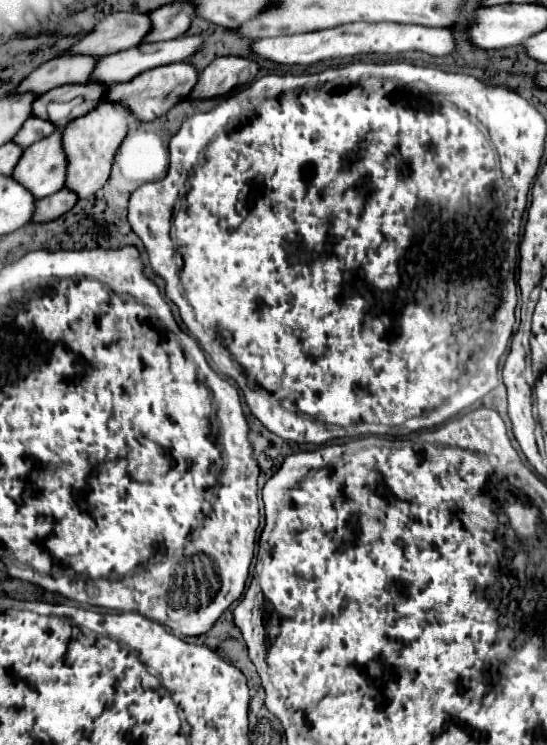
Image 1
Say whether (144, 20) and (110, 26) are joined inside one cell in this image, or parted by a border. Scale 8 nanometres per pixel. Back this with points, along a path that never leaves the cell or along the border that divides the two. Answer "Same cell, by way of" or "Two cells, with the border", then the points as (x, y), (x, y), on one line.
Same cell, by way of (127, 19)

